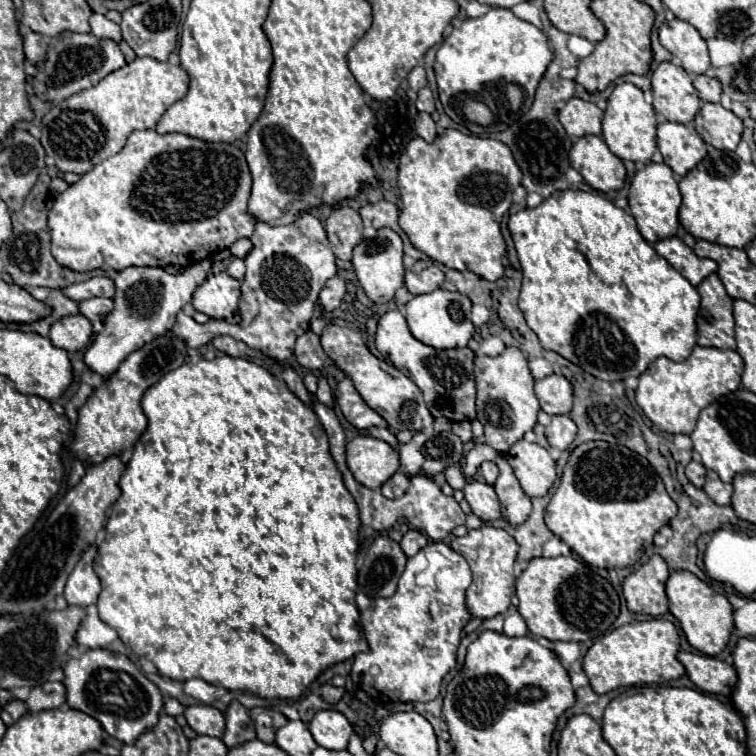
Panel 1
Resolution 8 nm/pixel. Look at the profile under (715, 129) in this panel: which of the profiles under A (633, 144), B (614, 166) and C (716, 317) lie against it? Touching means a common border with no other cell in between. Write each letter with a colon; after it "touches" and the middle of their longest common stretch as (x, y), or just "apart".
A: apart
B: apart
C: apart

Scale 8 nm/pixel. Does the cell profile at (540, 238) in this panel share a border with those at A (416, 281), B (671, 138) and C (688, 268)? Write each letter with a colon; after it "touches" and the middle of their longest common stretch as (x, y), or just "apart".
A: apart
B: apart
C: touches (673, 266)

